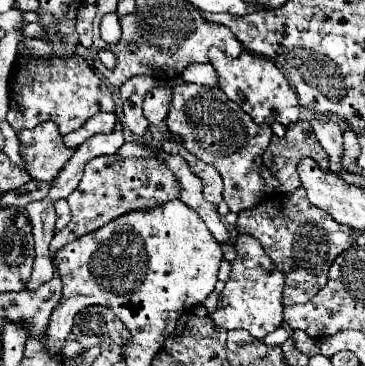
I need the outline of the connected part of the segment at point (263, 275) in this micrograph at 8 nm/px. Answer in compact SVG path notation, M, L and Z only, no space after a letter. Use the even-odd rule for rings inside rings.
M238 234L236 238L238 258L232 264L230 280L224 286L218 308L210 318L226 328L226 330L248 330L254 338L264 338L274 332L282 324L282 290L284 290L284 274L274 266L274 262L266 256L262 246L254 236Z

